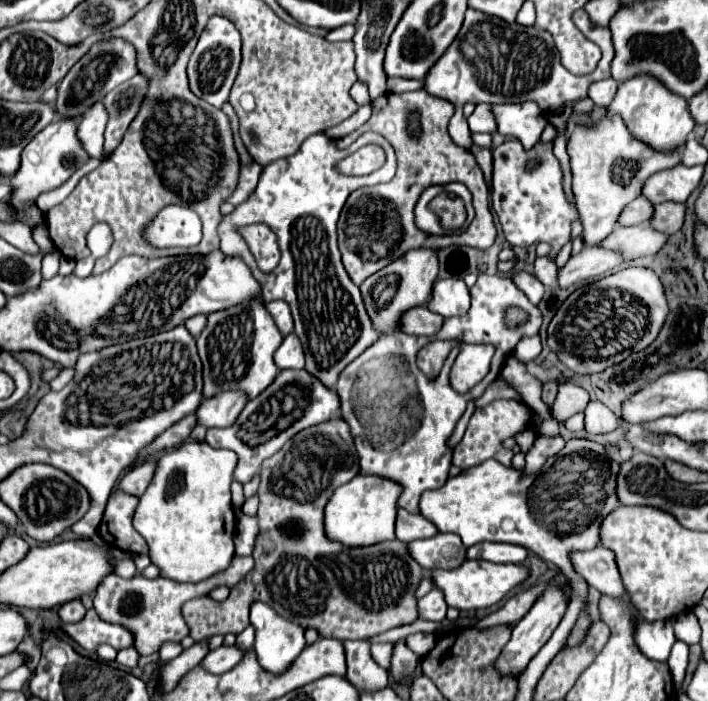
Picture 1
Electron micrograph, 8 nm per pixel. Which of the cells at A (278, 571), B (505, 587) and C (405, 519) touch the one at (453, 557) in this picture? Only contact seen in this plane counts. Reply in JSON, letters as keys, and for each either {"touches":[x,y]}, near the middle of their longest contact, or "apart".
{"A":{"touches":[414,559]},"B":{"touches":[444,569]},"C":{"touches":[422,538]}}

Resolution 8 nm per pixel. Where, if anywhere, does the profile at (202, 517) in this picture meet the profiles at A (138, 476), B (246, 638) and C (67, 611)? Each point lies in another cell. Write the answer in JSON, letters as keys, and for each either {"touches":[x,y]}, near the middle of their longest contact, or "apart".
{"A":{"touches":[151,478]},"B":"apart","C":"apart"}

